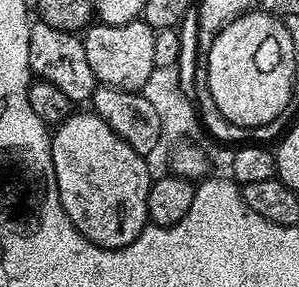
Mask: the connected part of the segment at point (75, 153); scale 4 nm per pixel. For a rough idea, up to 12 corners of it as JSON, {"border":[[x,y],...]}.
{"border":[[97,112],[50,142],[56,194],[99,248],[148,226],[147,157]]}

